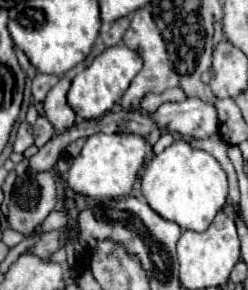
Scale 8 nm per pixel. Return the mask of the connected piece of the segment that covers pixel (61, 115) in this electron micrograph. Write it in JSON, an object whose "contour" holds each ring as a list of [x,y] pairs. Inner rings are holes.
{"contour":[[[62,77],[54,85],[54,89],[50,89],[50,93],[46,95],[46,101],[44,101],[44,113],[58,133],[70,129],[76,121],[76,113],[66,101],[68,89],[70,89],[70,77]]]}

